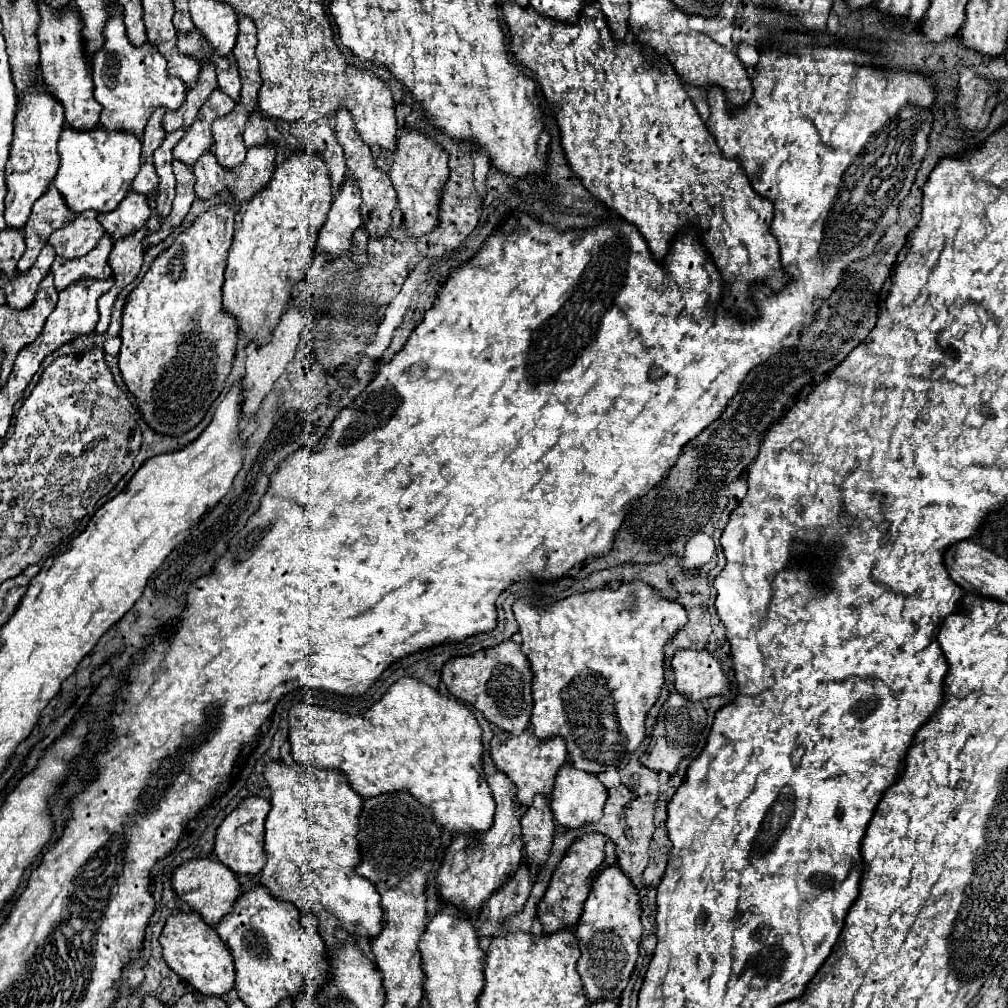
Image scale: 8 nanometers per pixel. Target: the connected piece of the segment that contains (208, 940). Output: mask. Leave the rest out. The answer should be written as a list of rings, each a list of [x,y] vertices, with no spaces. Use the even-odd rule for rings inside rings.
[[[177,914],[169,916],[161,932],[163,960],[173,968],[185,982],[189,982],[203,996],[223,996],[235,988],[235,966],[227,946],[221,942],[217,932],[207,926],[199,914]]]

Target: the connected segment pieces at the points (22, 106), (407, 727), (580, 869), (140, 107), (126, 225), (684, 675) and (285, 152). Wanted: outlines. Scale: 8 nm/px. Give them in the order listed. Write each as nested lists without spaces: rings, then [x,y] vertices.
[[[43,82],[31,86],[19,98],[19,110],[15,118],[15,138],[11,146],[11,156],[7,162],[5,178],[7,178],[7,200],[5,200],[5,222],[11,230],[21,230],[31,214],[33,202],[41,198],[51,186],[57,170],[59,170],[59,154],[57,140],[63,132],[65,118],[63,106],[47,92]]]
[[[417,678],[397,680],[363,716],[349,716],[321,706],[293,706],[289,710],[289,744],[295,762],[341,770],[361,798],[373,798],[385,792],[409,792],[423,806],[431,808],[435,824],[451,834],[475,836],[493,824],[495,802],[481,766],[481,726],[463,702],[439,694]]]
[[[589,834],[589,836],[583,836],[581,840],[573,842],[573,848],[569,848],[569,852],[565,854],[565,860],[561,860],[561,864],[557,866],[557,872],[553,872],[549,890],[545,892],[543,900],[537,906],[537,916],[543,924],[543,932],[553,934],[553,932],[559,932],[565,928],[573,930],[581,918],[583,902],[587,900],[593,878],[599,874],[599,870],[605,870],[615,862],[617,862],[615,844],[607,836]]]
[[[117,6],[113,10],[115,14],[109,18],[103,34],[105,44],[103,48],[91,58],[93,70],[93,84],[95,84],[95,100],[103,106],[99,124],[105,126],[107,132],[127,132],[141,136],[149,116],[157,108],[165,110],[177,110],[185,102],[185,84],[177,78],[169,78],[167,74],[167,60],[153,48],[153,44],[143,44],[141,48],[131,46],[125,26],[123,26],[123,14]]]
[[[131,190],[129,196],[125,196],[125,200],[121,202],[121,208],[117,208],[117,212],[109,212],[105,216],[97,214],[97,218],[103,224],[105,232],[111,236],[111,240],[117,242],[141,230],[151,218],[151,208],[145,196]]]
[[[679,650],[671,668],[675,672],[675,690],[687,700],[705,700],[729,692],[729,680],[719,662],[707,650]]]
[[[255,112],[255,114],[251,114],[251,118],[249,118],[247,126],[245,126],[243,140],[245,140],[247,150],[253,148],[253,146],[261,146],[261,144],[271,142],[277,148],[277,156],[275,156],[277,166],[297,148],[305,150],[305,152],[315,152],[325,160],[325,164],[329,168],[329,178],[331,178],[331,186],[333,186],[335,192],[339,190],[339,186],[345,180],[345,156],[341,156],[341,146],[337,144],[337,140],[333,140],[333,122],[329,118],[317,120],[313,124],[301,124],[301,122],[285,124],[283,120],[267,120],[259,112]]]

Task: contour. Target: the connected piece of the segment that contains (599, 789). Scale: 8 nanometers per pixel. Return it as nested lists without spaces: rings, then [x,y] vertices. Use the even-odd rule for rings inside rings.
[[[565,764],[555,778],[555,788],[551,796],[551,812],[559,826],[573,830],[573,828],[581,828],[581,824],[597,822],[603,816],[605,800],[607,800],[607,790],[599,782],[599,778],[589,776],[587,772],[575,770],[571,764]]]

